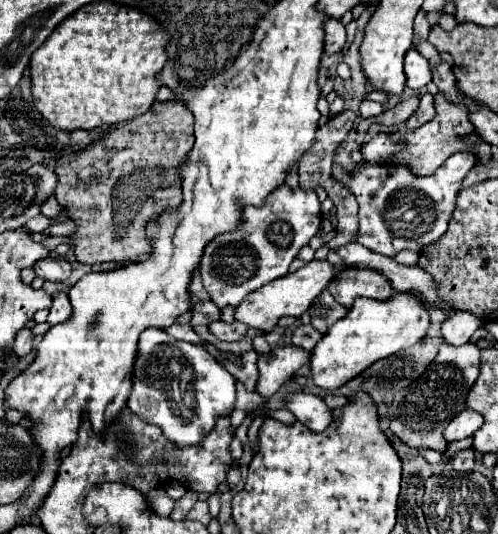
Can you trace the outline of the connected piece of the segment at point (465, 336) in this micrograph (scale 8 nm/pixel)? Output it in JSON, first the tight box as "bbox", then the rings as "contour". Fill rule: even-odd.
{"bbox":[442,311,482,345],"contour":[[[456,311],[442,323],[442,339],[448,345],[464,345],[480,325],[482,325],[480,317],[468,311]]]}

